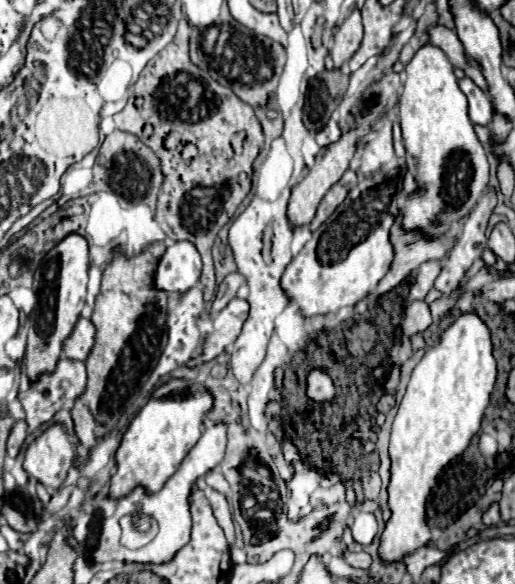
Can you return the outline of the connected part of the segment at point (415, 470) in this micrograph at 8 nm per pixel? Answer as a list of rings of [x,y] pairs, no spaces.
[[[472,313],[460,315],[442,333],[440,343],[428,349],[422,361],[414,367],[390,433],[388,453],[390,453],[392,467],[390,467],[390,483],[388,483],[388,507],[392,515],[384,525],[384,531],[380,535],[380,549],[378,549],[378,555],[384,561],[384,565],[402,561],[406,555],[414,553],[416,549],[424,547],[431,541],[430,525],[426,523],[426,501],[430,497],[432,487],[436,485],[440,471],[454,457],[462,455],[470,439],[478,433],[484,409],[494,389],[494,381],[496,381],[496,361],[492,357],[490,331],[484,325],[484,321]]]

